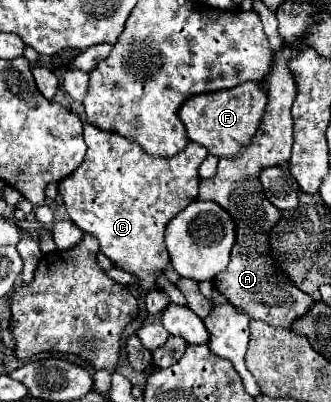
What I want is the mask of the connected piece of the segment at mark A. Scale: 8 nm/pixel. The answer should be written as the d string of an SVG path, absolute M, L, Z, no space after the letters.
M296 42L292 46L282 46L274 54L274 66L270 74L264 80L264 92L268 96L266 112L260 120L260 126L256 134L252 136L252 144L242 148L234 158L220 158L218 164L218 176L212 180L200 182L200 200L212 200L218 202L222 208L228 208L236 220L236 244L232 248L230 264L224 272L220 272L214 278L216 288L228 296L238 308L244 308L250 318L264 320L270 326L276 328L290 328L294 320L298 320L312 304L314 300L292 286L288 280L284 280L282 272L276 270L276 264L268 258L268 228L280 220L282 212L268 202L264 196L264 190L260 188L258 174L262 168L270 164L280 164L280 160L288 160L292 152L292 114L290 108L296 98L296 82L288 68L288 62L300 54L300 48L296 48Z

